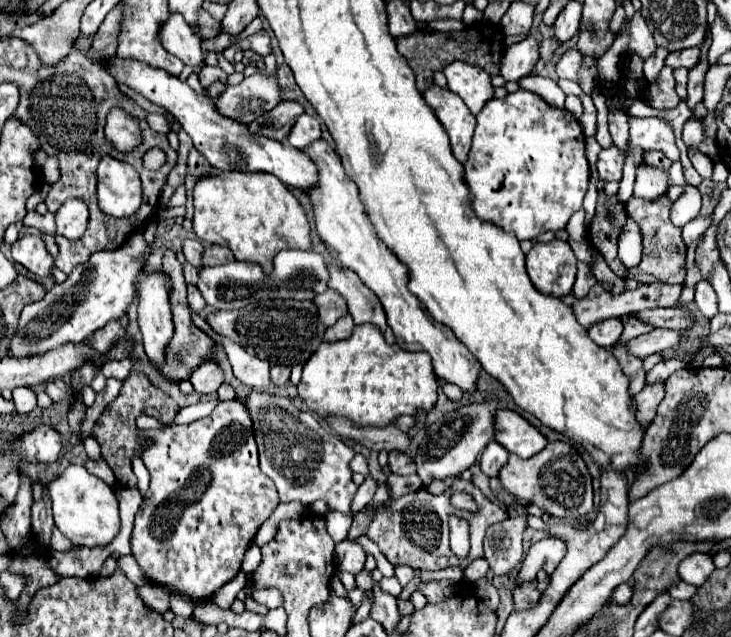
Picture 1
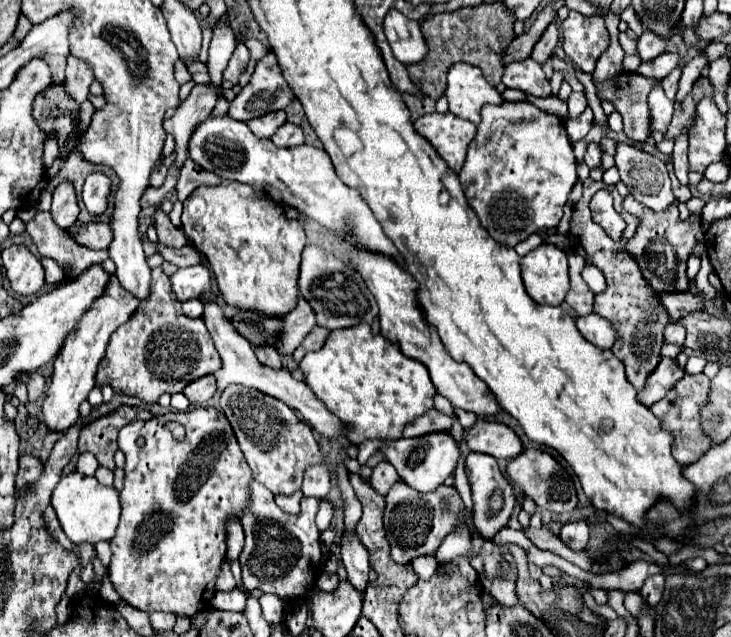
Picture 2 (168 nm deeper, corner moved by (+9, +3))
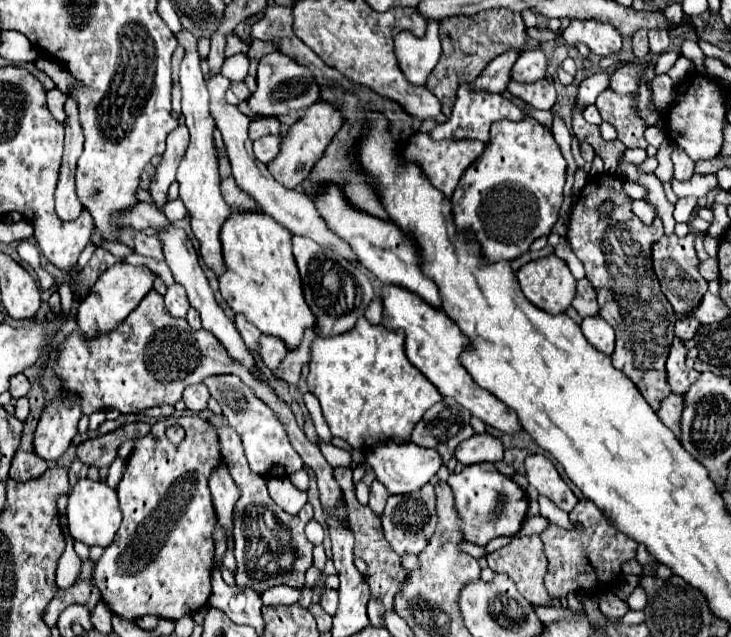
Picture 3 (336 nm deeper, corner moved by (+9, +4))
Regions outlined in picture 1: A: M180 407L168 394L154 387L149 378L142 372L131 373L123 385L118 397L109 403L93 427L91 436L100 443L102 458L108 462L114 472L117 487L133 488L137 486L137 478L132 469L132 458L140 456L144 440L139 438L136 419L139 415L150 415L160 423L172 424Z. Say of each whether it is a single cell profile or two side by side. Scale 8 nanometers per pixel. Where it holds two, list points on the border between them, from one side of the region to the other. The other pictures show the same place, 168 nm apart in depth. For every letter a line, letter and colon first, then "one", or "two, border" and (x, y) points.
A: one

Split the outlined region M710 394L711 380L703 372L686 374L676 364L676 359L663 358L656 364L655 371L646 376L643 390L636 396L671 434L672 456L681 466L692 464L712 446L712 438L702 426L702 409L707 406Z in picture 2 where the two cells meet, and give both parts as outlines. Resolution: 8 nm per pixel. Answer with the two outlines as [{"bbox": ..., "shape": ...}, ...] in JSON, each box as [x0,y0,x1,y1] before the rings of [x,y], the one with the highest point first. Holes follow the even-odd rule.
[{"bbox":[637,358,684,407],"shape":[[[663,358],[656,364],[654,372],[646,376],[645,385],[637,394],[637,400],[643,406],[651,407],[667,395],[676,381],[684,376],[684,369],[679,368],[676,359]]]},{"bbox":[649,372,712,466],"shape":[[[703,372],[684,373],[665,397],[649,407],[651,413],[661,421],[663,429],[671,434],[672,456],[681,466],[692,464],[712,446],[712,438],[702,426],[702,409],[707,406],[710,394],[711,380]]]}]

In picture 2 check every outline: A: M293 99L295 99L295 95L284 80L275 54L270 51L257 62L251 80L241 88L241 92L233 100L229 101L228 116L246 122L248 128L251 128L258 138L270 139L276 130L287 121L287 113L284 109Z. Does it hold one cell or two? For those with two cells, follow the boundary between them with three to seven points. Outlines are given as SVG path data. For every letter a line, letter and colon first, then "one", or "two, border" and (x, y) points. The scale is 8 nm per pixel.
A: two, border (283, 110), (269, 111), (252, 117), (246, 122)

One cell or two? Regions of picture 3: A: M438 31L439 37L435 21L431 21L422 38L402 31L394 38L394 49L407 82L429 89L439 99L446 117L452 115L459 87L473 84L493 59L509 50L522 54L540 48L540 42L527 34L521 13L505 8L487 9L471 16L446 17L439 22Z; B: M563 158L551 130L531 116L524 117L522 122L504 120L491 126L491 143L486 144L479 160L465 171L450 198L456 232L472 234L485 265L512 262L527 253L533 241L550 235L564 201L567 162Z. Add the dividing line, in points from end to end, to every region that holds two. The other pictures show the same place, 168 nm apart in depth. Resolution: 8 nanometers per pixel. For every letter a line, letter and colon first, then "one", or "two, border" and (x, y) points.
A: two, border (439, 37), (441, 52), (438, 61), (426, 78), (426, 86)
B: one

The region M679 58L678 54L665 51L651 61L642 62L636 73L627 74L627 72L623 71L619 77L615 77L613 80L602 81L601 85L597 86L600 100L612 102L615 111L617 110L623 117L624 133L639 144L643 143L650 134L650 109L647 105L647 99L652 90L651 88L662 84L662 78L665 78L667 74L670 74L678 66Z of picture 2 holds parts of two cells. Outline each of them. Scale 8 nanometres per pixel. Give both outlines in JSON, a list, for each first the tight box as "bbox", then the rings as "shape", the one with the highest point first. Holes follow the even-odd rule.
[{"bbox":[636,52,679,79],"shape":[[[663,52],[663,54],[657,56],[648,62],[642,62],[638,67],[636,74],[642,74],[642,76],[658,77],[660,79],[665,78],[667,74],[670,74],[679,64],[679,55],[673,54],[673,52]]]},{"bbox":[597,72,662,144],"shape":[[[621,72],[613,80],[602,81],[597,91],[600,100],[608,100],[623,117],[624,133],[641,144],[650,134],[650,109],[647,105],[651,88],[662,84],[658,77]]]}]

